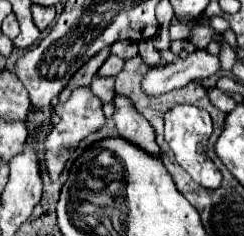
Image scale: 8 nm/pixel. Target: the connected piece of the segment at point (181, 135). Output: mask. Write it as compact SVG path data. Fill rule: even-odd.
M181 105L181 107L173 107L167 111L165 115L165 141L169 143L171 151L175 153L177 163L193 177L193 181L197 181L199 185L207 187L207 189L217 189L221 185L221 173L219 169L213 165L213 161L206 154L199 155L197 153L197 143L201 140L211 137L213 131L213 123L211 117L197 109L197 107L189 107L189 105Z

